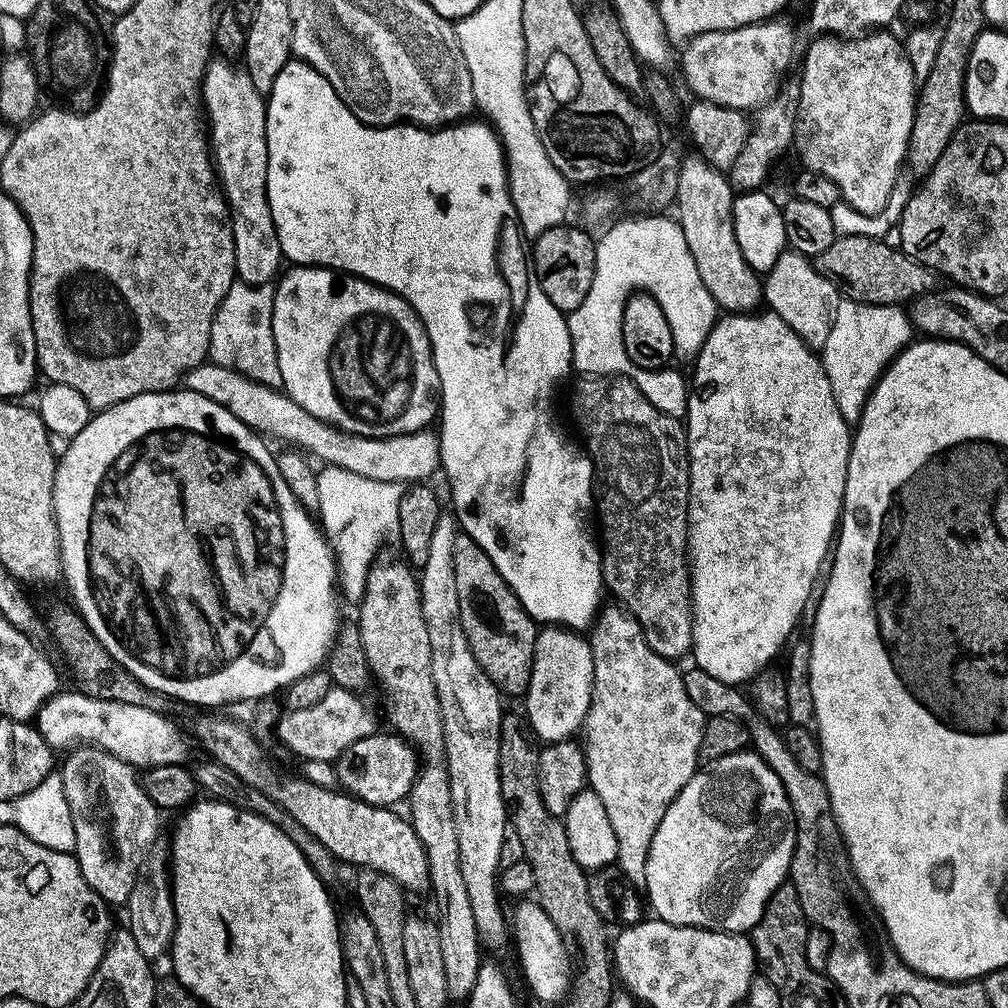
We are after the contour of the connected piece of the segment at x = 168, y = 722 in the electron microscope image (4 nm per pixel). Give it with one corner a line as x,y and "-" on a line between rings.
77,690
64,691
47,700
36,715
37,730
52,749
62,752
80,743
94,745
138,770
187,761
188,742
173,719
142,706
93,699

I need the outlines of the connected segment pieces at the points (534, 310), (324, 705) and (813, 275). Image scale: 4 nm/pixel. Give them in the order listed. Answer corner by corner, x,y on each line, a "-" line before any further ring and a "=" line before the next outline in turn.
295,58
289,60
286,66
282,66
282,74
278,74
278,78
274,78
274,86
266,96
266,107
268,110
266,114
266,146
268,147
266,186
268,187
270,214
274,218
274,226
278,234
278,242
280,243
280,251
283,259
285,261
292,260
288,262
296,266
334,268
338,272
347,272
349,276
361,276
363,280
368,280
371,284
377,284
379,288
388,288
394,294
398,294
414,309
422,322
422,326
426,330
426,334
430,338
432,361
438,370
438,378
440,379
440,411
438,413
438,425
440,424
440,428
438,427
438,435
440,438
440,468
442,472
448,475
448,488
452,491
453,506
451,505
451,507
454,509
454,515
459,527
462,529
463,535
474,538
474,542
478,542
478,546
482,546
482,550
490,558
490,562
494,562
498,574
502,574
504,581
512,587
514,594
522,602
522,606
533,620
544,626
563,626
569,630
587,629
601,611
600,588
602,592
602,589
605,587
604,573
602,571
602,548
598,543
597,537
596,540
592,537
592,528
588,525
588,515
591,517
594,512
594,461
588,455
587,451
580,450
580,452
576,452
575,446
570,441
564,440
559,426
556,425
555,418
552,417
552,399
556,396
556,387
567,378
568,372
571,373
573,371
572,339
570,338
570,330
568,329
567,315
560,312
558,306
554,306
554,302
550,302
550,298
546,298
546,294
542,294
540,285
534,282
533,273
530,271
530,260
526,255
526,244
524,248
523,242
525,243
525,241
522,239
520,225
516,219
516,211
512,205
512,195
508,192
508,166
504,163
504,148
500,144
500,138
496,135
495,128
480,118
472,118
467,122
461,123
459,126
448,126
443,130
422,128
419,124
405,123
389,124
387,128
374,128
370,124
361,122
345,106
342,98
338,98
334,86
330,86
330,82
321,72
314,70
309,64
304,63
303,60
297,60
=
334,686
318,706
290,710
281,715
276,728
277,735
280,734
281,742
290,751
304,760
335,762
344,751
354,746
354,742
377,731
378,724
375,718
364,709
364,704
360,700
362,699
357,693
=
785,250
762,280
762,296
765,301
776,300
774,311
783,318
813,350
823,350
826,338
830,338
832,318
836,307
840,305
840,290
830,278
826,278
816,269
815,263
800,252

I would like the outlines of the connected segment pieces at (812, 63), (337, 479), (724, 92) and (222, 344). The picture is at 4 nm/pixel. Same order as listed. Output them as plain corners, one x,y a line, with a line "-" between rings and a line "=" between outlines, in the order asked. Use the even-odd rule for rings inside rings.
872,30
862,36
855,38
844,38
831,34
822,34
808,48
808,53
804,56
804,74
799,79
800,99
798,101
798,119
796,122
796,139
794,141
795,151
800,151
801,165
804,168
814,170
818,174
826,174
834,186
838,186
841,201
849,204
854,210
861,211
862,214
876,215
886,206
887,200
894,190
895,182
902,175
902,165
905,163
908,154
908,143
911,138
911,127
914,126
914,116
918,93
918,81
908,61
905,52
905,45
895,40
888,33
888,30
=
324,466
317,475
317,490
320,495
318,520
336,557
339,591
343,599
345,596
348,600
360,602
364,598
368,571
378,556
376,551
383,546
387,536
395,537
398,532
400,502
395,495
388,496
394,492
394,485
367,480
350,470
-
375,492
381,492
384,497
380,501
368,500
=
773,18
763,22
747,24
730,30
714,30
693,36
683,45
684,53
680,64
684,67
684,80
693,92
693,97
709,100
718,106
730,106
741,110
759,110
776,97
782,87
784,75
796,56
796,32
784,21
784,18
=
240,284
226,294
216,312
210,334
208,360
223,368
235,368
250,380
257,380
267,388
283,389
282,366
278,366
278,350
272,329
272,293
268,286

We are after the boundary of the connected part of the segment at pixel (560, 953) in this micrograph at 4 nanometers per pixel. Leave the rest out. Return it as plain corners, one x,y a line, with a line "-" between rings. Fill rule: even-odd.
526,898
518,903
520,904
514,912
510,926
522,974
531,992
538,999
548,1004
558,1004
567,997
571,989
571,977
574,972
571,957
565,950
558,928
542,910
539,901

